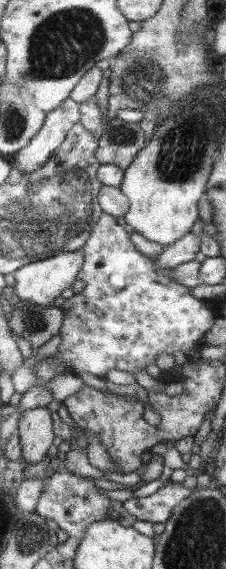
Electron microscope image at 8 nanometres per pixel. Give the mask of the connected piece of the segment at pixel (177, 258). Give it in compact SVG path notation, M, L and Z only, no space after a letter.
M192 233L184 234L182 238L168 244L160 251L160 254L155 256L154 268L171 269L194 259L196 252L201 248L201 240L200 236L195 236Z

